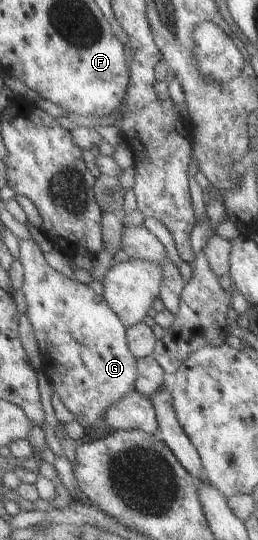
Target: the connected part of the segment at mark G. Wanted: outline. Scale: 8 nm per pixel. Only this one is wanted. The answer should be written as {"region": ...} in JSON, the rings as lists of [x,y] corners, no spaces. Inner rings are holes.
{"region":[[[37,237],[19,239],[20,261],[24,267],[22,292],[26,298],[26,318],[32,326],[32,334],[41,354],[41,369],[54,386],[66,408],[74,415],[75,421],[85,429],[90,429],[102,419],[108,406],[124,398],[124,394],[134,390],[138,376],[137,359],[128,349],[126,328],[120,318],[110,310],[105,298],[96,294],[88,285],[81,284],[51,268],[42,250],[38,247]]]}

